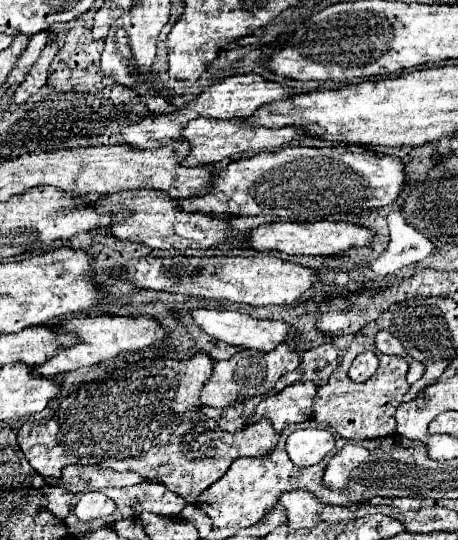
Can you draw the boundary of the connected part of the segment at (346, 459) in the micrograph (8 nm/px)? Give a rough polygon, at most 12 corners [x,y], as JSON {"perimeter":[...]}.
{"perimeter":[[346,445],[332,457],[324,485],[344,489],[354,467],[364,463],[368,449]]}

